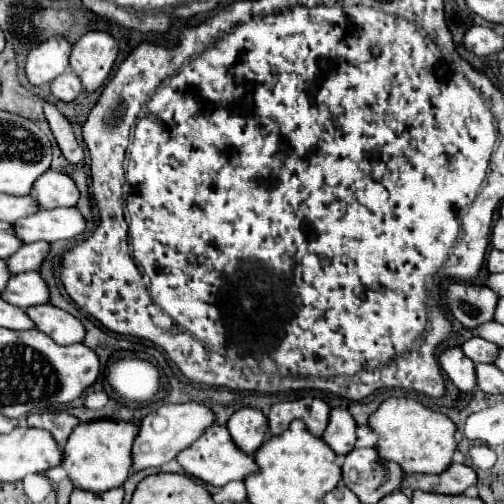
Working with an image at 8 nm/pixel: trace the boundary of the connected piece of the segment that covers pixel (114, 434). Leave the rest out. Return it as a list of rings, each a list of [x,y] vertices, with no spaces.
[[[100,419],[100,421],[88,421],[80,423],[68,443],[62,451],[62,467],[68,473],[68,479],[76,489],[92,491],[92,493],[104,493],[108,489],[120,487],[130,477],[130,449],[132,441],[136,437],[138,425],[128,421],[112,421],[112,419]]]

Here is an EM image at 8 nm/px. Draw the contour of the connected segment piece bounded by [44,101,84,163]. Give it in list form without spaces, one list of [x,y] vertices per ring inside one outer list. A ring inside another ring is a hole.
[[[50,101],[44,105],[44,115],[46,115],[48,123],[50,123],[50,129],[52,129],[54,137],[56,137],[56,141],[58,141],[58,145],[60,145],[64,157],[66,157],[70,163],[80,163],[80,161],[84,159],[84,149],[82,149],[82,145],[78,143],[76,133],[74,133],[74,129],[72,129],[70,121],[68,121],[68,119],[58,111],[58,107],[56,107],[54,103],[50,103]]]

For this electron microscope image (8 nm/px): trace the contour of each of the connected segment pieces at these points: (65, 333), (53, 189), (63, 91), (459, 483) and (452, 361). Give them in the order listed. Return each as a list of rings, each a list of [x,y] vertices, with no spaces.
[[[46,303],[46,305],[28,307],[26,313],[30,315],[30,319],[34,319],[36,329],[44,331],[60,345],[72,345],[72,343],[84,341],[86,329],[84,329],[82,321],[76,319],[74,315],[70,315],[68,311],[62,311],[54,305]]]
[[[52,169],[38,177],[32,195],[38,199],[38,203],[42,203],[42,209],[74,207],[80,199],[80,191],[74,179],[62,171],[52,171]]]
[[[66,71],[60,77],[56,77],[50,89],[52,89],[52,95],[62,101],[74,101],[84,91],[82,81],[78,79],[78,75],[74,75],[74,71]]]
[[[452,463],[446,471],[438,475],[406,475],[402,479],[400,491],[406,497],[412,497],[416,489],[432,491],[432,493],[446,493],[446,495],[460,495],[466,487],[476,483],[476,473],[472,467],[464,463]]]
[[[460,347],[446,349],[440,355],[440,365],[460,391],[472,393],[476,389],[476,367],[466,359],[466,355],[462,355]]]

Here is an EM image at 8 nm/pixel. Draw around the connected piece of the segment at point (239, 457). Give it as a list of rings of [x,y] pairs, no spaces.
[[[212,425],[208,427],[202,437],[198,437],[190,447],[186,447],[184,451],[180,451],[176,455],[176,461],[180,463],[180,467],[192,475],[194,479],[202,481],[202,483],[208,483],[208,485],[226,485],[234,479],[242,481],[246,475],[254,473],[258,467],[252,459],[252,455],[246,455],[242,451],[238,451],[230,439],[230,433],[226,427],[220,427],[220,425]]]

